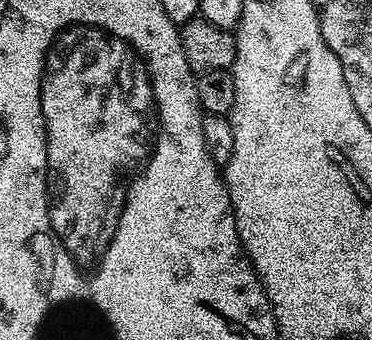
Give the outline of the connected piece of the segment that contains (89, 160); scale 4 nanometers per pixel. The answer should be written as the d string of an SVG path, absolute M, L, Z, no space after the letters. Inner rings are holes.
M85 23L82 31L84 31L84 51L64 51L61 55L53 54L51 56L50 69L45 70L44 77L40 81L40 112L44 114L44 132L48 138L46 157L48 158L48 216L50 217L50 225L53 233L58 237L58 241L66 249L66 253L70 253L76 264L84 270L84 279L92 279L92 275L96 275L96 271L100 271L100 267L104 267L104 259L108 259L108 251L112 251L112 243L116 243L116 235L120 235L120 223L124 223L124 211L128 211L128 207L132 207L132 203L140 203L140 195L144 195L144 191L148 191L148 175L152 175L152 163L156 163L156 151L160 151L160 139L164 139L164 111L160 111L160 83L152 83L152 63L148 63L148 55L144 55L144 51L140 51L140 47L136 47L136 43L132 43L132 39L124 39L124 35L120 35L120 31L112 31L112 27L102 29L102 25Z

